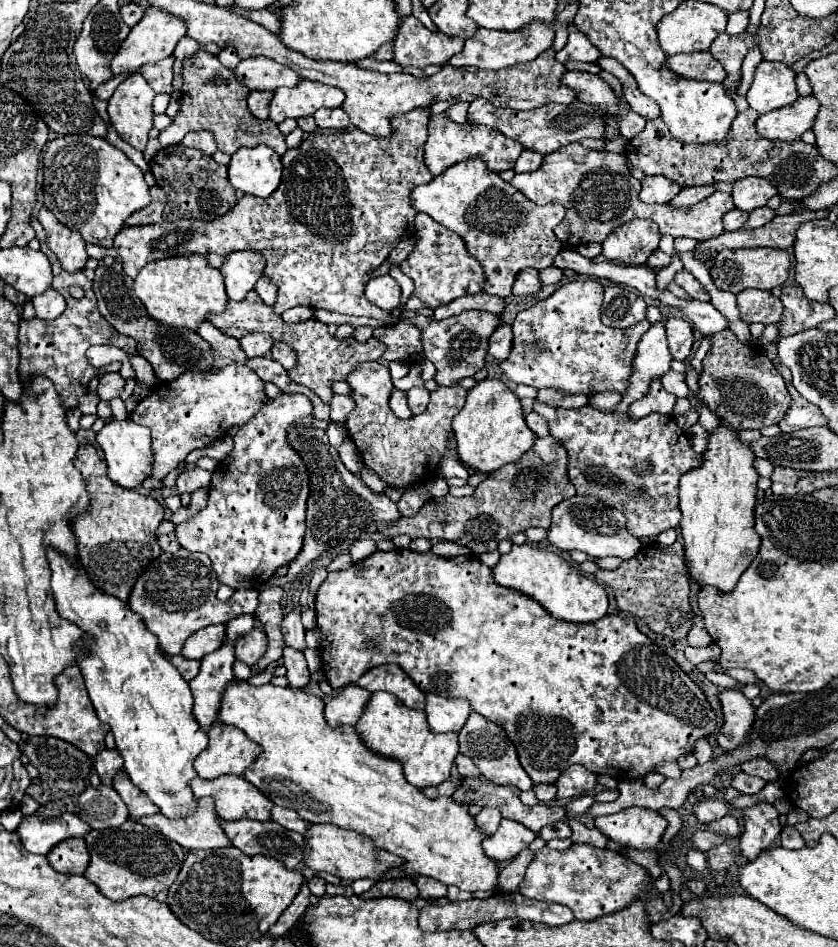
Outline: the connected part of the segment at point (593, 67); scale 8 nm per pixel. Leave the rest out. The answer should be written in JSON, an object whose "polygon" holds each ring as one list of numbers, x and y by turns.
{"polygon":[[567,61,565,67,571,69,571,71,587,71,587,73,595,73,595,75,601,71,601,67,597,63,575,63,575,61]]}

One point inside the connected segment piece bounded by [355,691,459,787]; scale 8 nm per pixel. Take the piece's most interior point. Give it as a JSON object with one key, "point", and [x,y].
{"point":[387,726]}

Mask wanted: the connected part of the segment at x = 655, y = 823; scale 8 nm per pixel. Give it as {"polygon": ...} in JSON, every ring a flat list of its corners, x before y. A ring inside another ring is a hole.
{"polygon":[[629,807,615,815,595,817,595,827,611,841,639,849,639,851,659,851,663,833,667,829,667,819,653,809]]}

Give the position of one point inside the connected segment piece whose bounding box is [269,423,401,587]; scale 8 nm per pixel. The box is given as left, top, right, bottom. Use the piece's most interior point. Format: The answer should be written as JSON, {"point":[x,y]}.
{"point":[339,504]}

